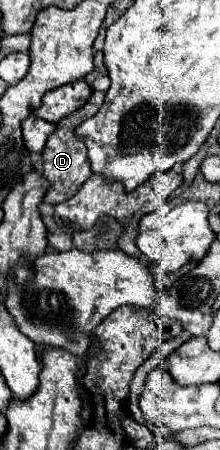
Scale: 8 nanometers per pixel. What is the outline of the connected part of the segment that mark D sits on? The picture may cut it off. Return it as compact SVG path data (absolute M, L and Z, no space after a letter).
M94 92L82 108L68 114L66 118L62 118L56 124L56 130L48 136L46 146L42 150L42 174L48 180L48 188L46 188L46 194L44 194L46 204L60 204L60 202L72 198L80 190L80 186L90 178L92 172L88 168L88 158L86 158L86 152L84 152L84 144L80 144L80 140L76 140L74 128L80 126L84 120L88 120L90 116L94 116L100 110L100 106L104 102L104 96L106 96L104 92Z

